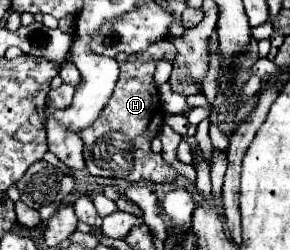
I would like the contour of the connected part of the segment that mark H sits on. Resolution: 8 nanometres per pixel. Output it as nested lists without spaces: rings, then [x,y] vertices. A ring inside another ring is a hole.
[[[163,39],[147,53],[135,53],[135,55],[125,55],[119,53],[117,63],[121,67],[121,77],[117,81],[117,89],[113,91],[109,103],[101,111],[99,119],[81,131],[81,139],[85,143],[85,165],[91,175],[101,175],[101,177],[121,177],[129,181],[141,181],[149,179],[155,183],[169,183],[175,179],[177,171],[169,167],[161,155],[155,155],[151,151],[151,139],[157,135],[163,123],[163,107],[159,99],[159,91],[153,85],[153,73],[155,65],[160,59],[168,59],[173,62],[175,59],[175,45],[171,39]],[[111,131],[121,133],[121,135],[111,135]]]

